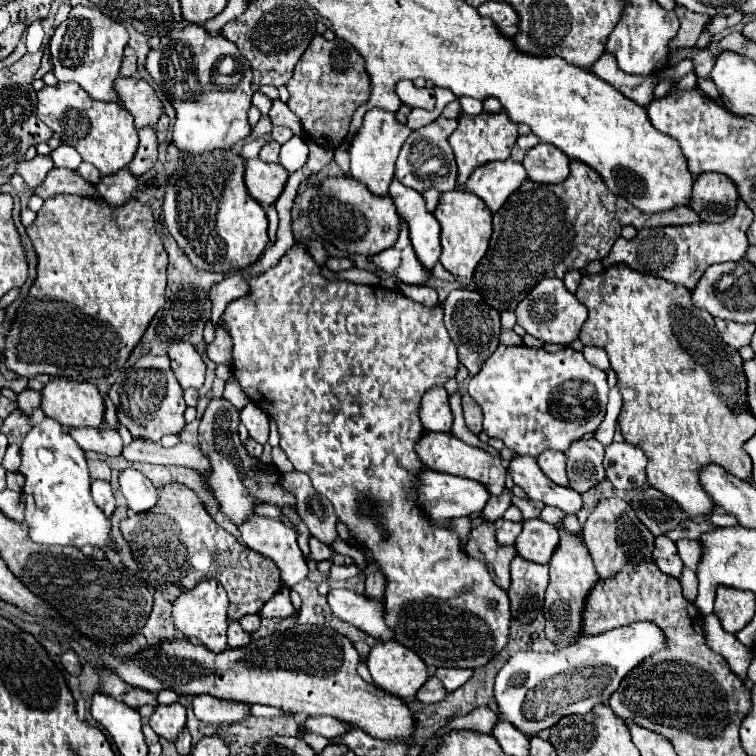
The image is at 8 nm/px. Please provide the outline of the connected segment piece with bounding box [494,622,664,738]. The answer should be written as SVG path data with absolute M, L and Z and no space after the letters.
M628 624L624 628L616 628L610 632L604 632L600 636L580 636L578 642L560 648L558 652L516 652L508 658L508 662L500 668L494 684L494 700L498 704L498 720L510 722L516 726L522 734L528 738L536 736L540 730L554 726L560 718L568 714L586 714L596 704L604 704L610 694L618 688L624 674L628 674L634 666L638 666L644 658L654 654L664 646L664 634L656 624Z

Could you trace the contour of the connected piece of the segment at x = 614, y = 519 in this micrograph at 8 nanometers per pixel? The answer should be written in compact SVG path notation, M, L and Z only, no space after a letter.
M620 498L600 500L596 510L584 522L582 538L594 560L594 566L600 578L612 578L612 574L616 574L628 560L636 560L636 558L650 560L650 552L654 546L654 536L638 520L632 506Z

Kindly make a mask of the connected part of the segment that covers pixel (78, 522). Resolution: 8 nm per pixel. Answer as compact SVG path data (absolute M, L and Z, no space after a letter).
M44 418L34 426L22 442L20 472L26 478L24 498L24 522L28 536L38 544L60 544L82 548L86 544L104 552L118 550L112 538L110 518L94 504L90 496L90 476L84 458L84 450L72 442L72 436L62 432L62 426L52 418Z

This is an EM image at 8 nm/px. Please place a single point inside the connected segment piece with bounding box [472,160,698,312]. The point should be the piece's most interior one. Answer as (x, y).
(535, 235)

